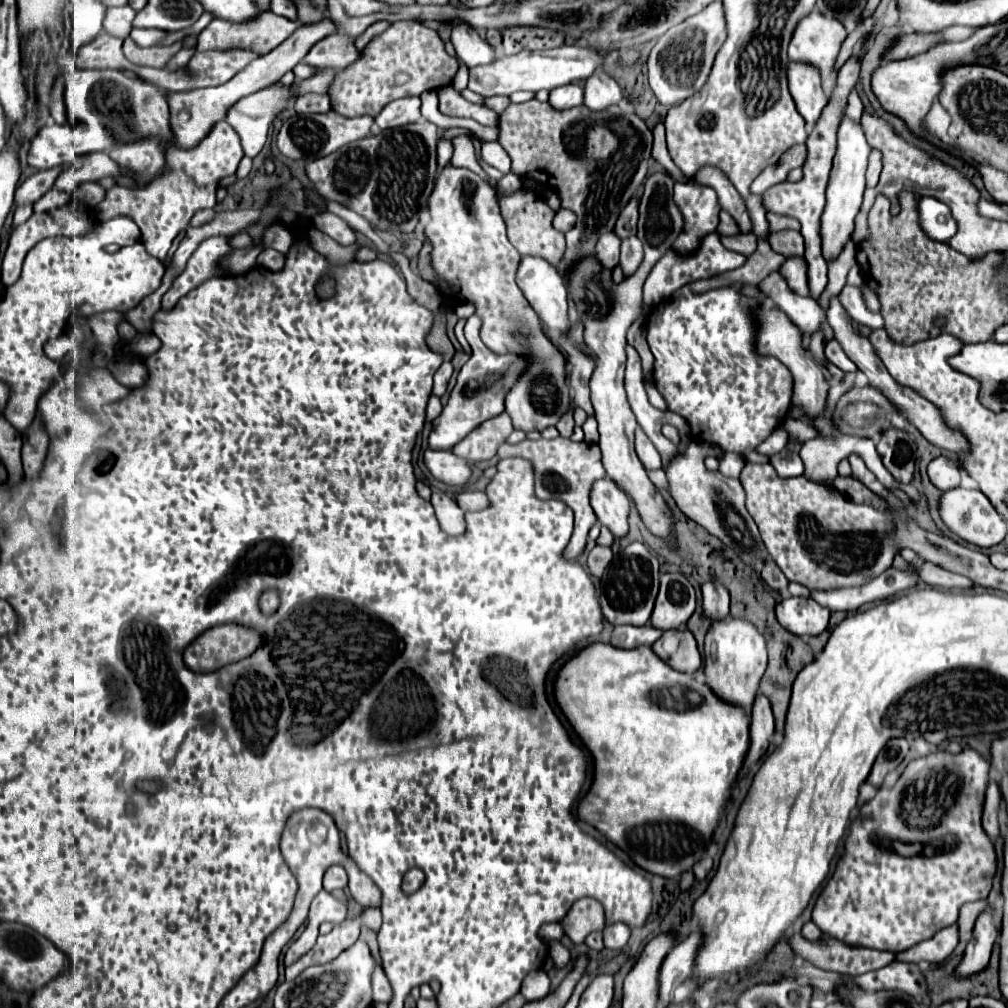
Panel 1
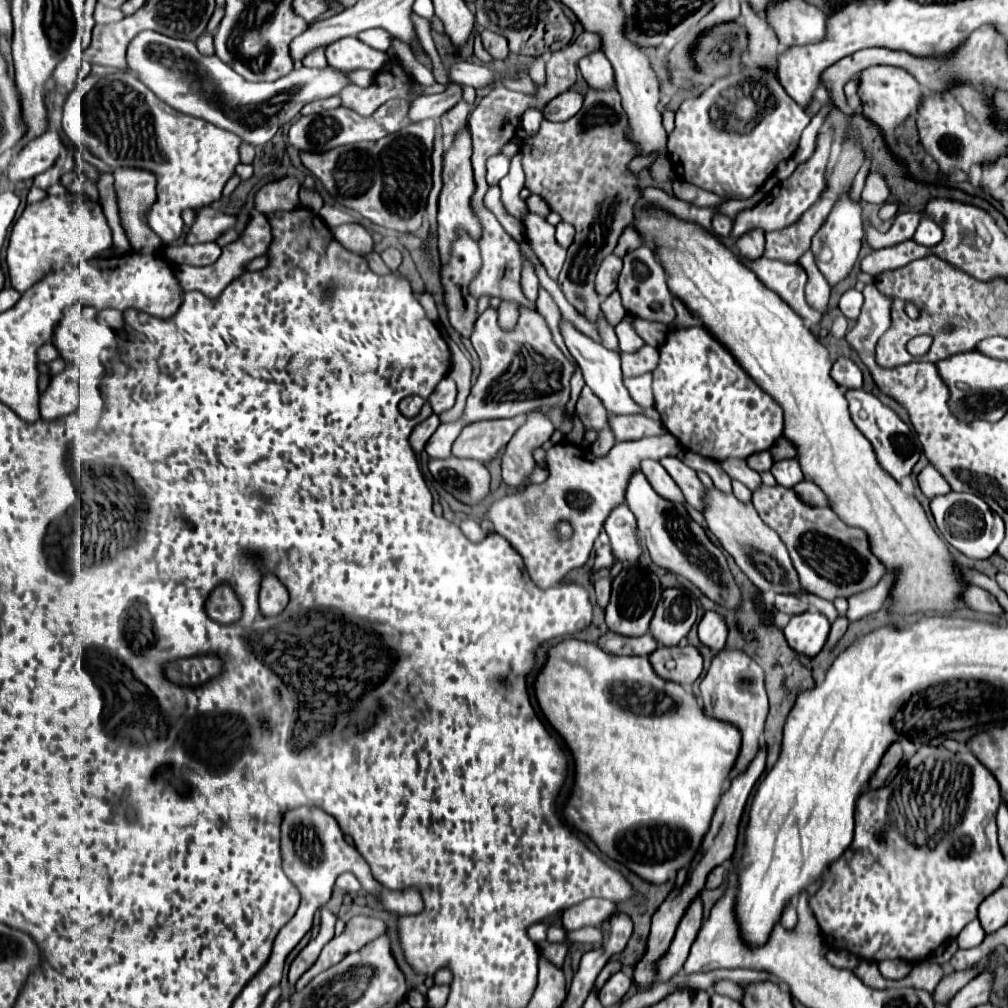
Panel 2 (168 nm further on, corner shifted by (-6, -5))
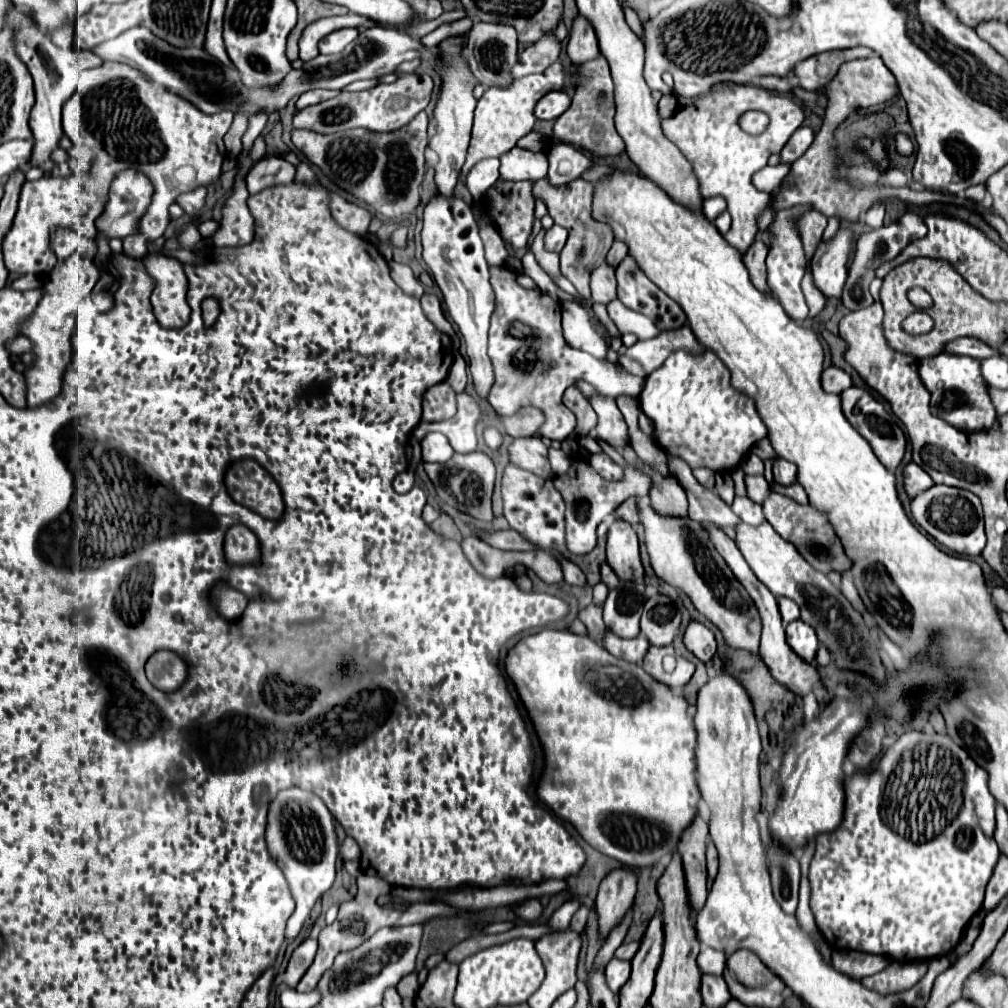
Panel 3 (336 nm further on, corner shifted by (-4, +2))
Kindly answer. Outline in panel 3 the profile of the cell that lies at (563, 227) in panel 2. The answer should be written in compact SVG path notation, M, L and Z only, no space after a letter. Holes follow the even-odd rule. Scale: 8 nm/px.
M553 225L547 233L545 233L545 249L547 251L555 251L559 253L563 249L567 241L567 229L561 229L559 225Z

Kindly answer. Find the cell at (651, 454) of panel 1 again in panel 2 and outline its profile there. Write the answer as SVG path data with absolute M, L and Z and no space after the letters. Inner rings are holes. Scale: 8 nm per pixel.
M643 460L641 462L641 470L647 476L647 480L651 482L651 486L655 488L657 494L661 494L667 500L675 500L675 502L683 502L683 494L677 488L677 484L673 482L673 478L667 474L667 470L657 462L657 460Z

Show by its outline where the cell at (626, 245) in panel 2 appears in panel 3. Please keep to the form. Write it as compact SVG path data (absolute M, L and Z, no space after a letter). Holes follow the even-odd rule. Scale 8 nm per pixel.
M615 241L607 253L607 265L617 267L617 263L621 263L625 257L627 257L627 245L623 245L621 241Z

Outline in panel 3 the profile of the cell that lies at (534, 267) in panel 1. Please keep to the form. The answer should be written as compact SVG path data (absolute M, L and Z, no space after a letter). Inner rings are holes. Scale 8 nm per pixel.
M595 395L591 399L591 405L597 413L597 427L595 427L595 435L609 443L615 449L621 449L621 445L625 445L625 441L629 441L629 433L627 433L627 423L615 403L615 397L607 397L607 395Z

